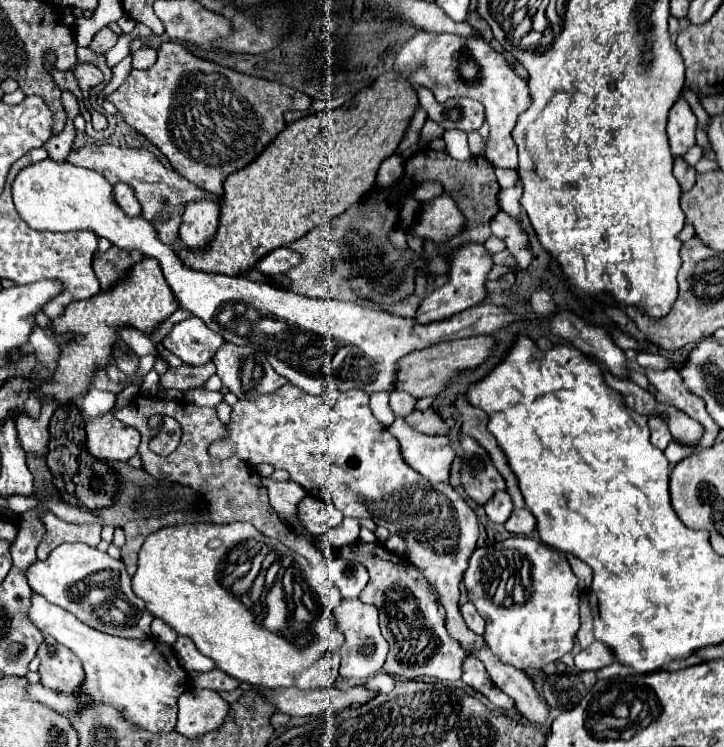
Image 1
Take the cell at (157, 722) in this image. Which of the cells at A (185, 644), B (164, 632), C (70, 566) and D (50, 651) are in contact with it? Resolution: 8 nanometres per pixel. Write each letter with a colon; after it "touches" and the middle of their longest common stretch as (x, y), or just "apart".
A: touches (178, 660)
B: touches (161, 641)
C: touches (84, 622)
D: touches (75, 656)

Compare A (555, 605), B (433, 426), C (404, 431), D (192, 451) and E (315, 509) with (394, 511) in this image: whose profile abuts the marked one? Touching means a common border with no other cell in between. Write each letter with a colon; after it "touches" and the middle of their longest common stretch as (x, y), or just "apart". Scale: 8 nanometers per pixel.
A: touches (468, 562)
B: apart
C: touches (409, 464)
D: touches (229, 457)
E: touches (327, 502)

